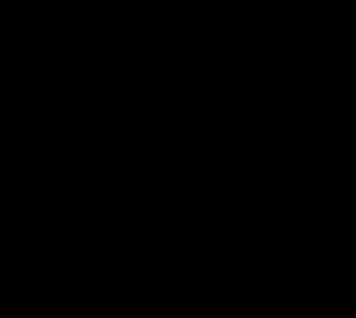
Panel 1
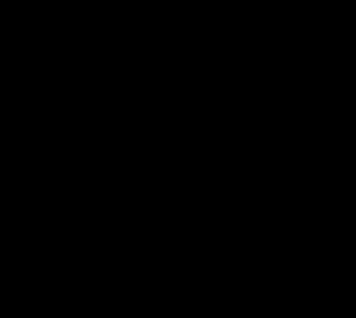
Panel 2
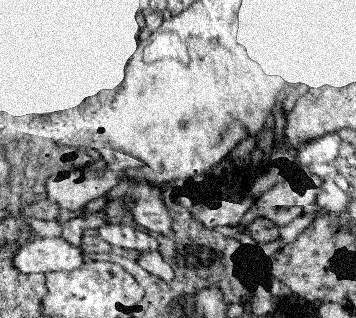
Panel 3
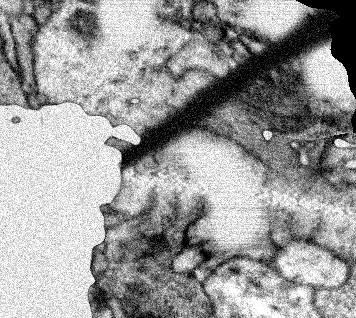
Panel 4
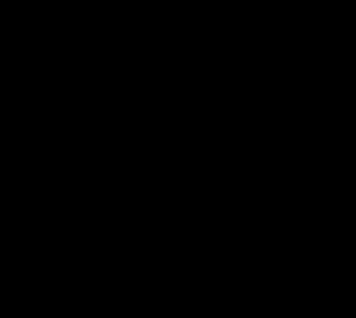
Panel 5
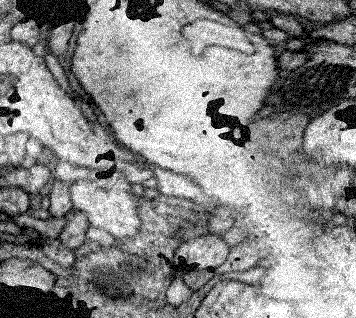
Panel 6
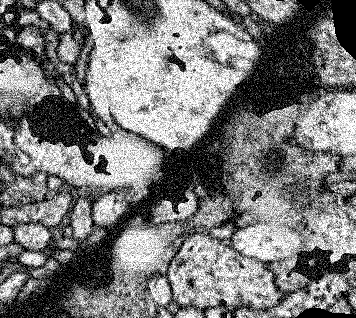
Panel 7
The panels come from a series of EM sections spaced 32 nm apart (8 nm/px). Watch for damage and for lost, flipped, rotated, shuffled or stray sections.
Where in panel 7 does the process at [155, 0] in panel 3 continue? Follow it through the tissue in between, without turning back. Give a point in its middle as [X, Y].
[237, 6]

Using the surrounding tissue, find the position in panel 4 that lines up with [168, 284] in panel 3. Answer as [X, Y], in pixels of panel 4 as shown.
[178, 276]

